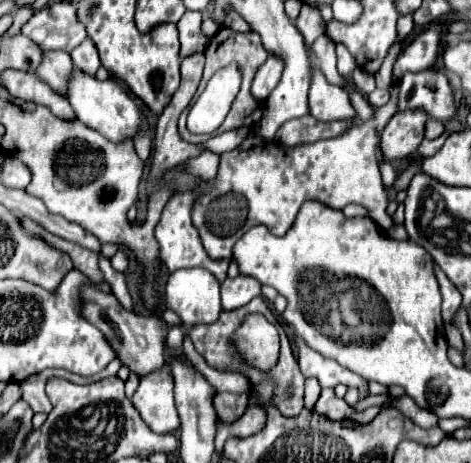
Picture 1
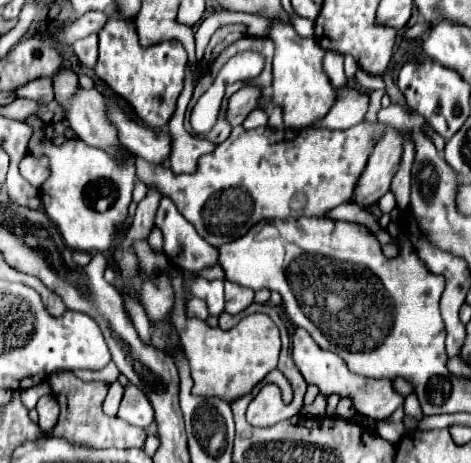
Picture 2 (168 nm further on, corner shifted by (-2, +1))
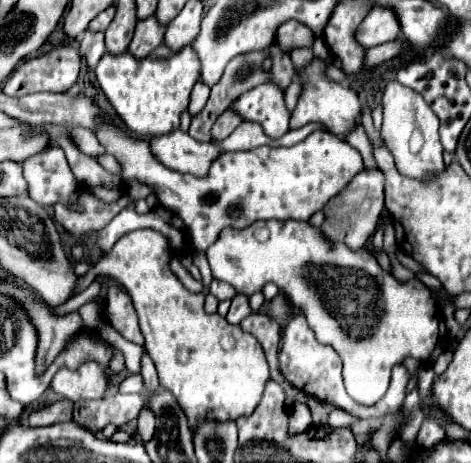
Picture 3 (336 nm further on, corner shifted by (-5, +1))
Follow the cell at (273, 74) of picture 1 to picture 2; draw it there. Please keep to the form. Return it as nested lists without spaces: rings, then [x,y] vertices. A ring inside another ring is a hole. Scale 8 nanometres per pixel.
[[[243,87],[243,89],[239,89],[237,93],[233,93],[233,95],[229,97],[229,105],[227,105],[227,115],[225,115],[227,123],[229,123],[231,127],[241,125],[243,119],[245,119],[253,109],[257,109],[257,101],[259,101],[261,95],[263,95],[263,91],[257,89],[257,87]]]

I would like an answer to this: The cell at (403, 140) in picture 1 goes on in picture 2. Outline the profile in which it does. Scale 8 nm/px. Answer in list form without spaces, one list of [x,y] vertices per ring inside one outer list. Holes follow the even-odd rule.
[[[391,129],[385,131],[385,139],[371,151],[367,167],[357,181],[357,189],[353,193],[355,205],[369,209],[389,191],[391,179],[399,169],[403,143],[405,137],[401,133],[395,133]]]

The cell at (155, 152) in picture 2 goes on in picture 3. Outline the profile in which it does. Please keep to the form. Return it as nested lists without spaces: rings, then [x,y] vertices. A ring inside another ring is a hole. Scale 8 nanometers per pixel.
[[[176,129],[174,133],[166,133],[150,139],[152,155],[178,173],[204,175],[208,173],[208,165],[214,161],[220,151],[210,143],[198,143],[188,133]]]

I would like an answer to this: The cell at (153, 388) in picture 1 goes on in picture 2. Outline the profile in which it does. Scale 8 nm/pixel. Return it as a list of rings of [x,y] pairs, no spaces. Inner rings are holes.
[[[127,385],[123,401],[119,405],[119,417],[123,421],[143,427],[143,429],[151,427],[153,425],[153,407],[149,405],[145,391],[141,391],[135,385]]]

